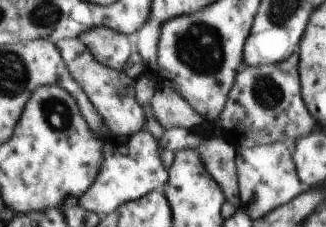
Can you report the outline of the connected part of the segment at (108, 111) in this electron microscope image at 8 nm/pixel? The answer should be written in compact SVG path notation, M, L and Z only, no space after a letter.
M78 38L62 39L56 43L56 47L60 50L70 75L82 87L92 105L100 113L111 137L125 138L146 129L145 107L140 106L136 101L136 80L130 78L124 71L117 72L115 69L100 65Z

